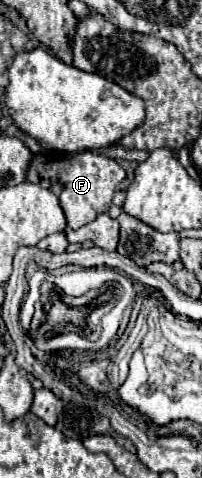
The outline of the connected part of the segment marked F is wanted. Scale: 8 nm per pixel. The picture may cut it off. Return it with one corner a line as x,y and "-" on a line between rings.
60,151
38,153
34,155
28,171
28,181
50,189
60,199
70,229
80,229
82,225
94,221
100,213
106,213
112,205
116,185
120,185
124,177
126,171
114,159
96,155
92,151
74,153
74,155
60,153

